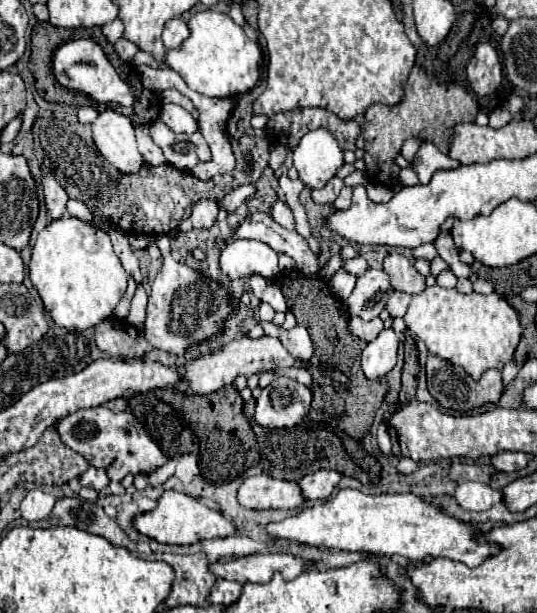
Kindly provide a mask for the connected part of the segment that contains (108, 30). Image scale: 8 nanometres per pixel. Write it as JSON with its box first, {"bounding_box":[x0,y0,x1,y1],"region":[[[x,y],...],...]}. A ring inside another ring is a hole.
{"bounding_box":[101,18,125,44],"region":[[[117,18],[117,20],[113,20],[111,24],[105,24],[101,30],[103,30],[105,38],[107,38],[111,44],[115,44],[117,40],[123,38],[123,30],[125,30],[125,28],[123,28],[123,22]]]}

